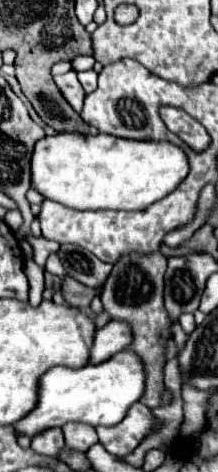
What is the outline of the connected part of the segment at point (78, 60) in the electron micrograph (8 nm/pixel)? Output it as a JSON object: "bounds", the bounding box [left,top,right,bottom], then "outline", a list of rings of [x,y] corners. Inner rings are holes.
{"bounds":[71,55,95,71],"outline":[[[79,55],[71,61],[75,71],[89,71],[89,69],[93,69],[93,63],[95,63],[95,59],[91,55]]]}

